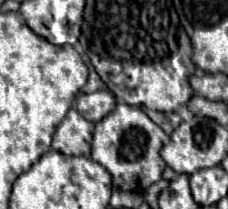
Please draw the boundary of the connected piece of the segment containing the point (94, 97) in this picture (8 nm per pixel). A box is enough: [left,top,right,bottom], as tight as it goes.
[75,91,115,121]

